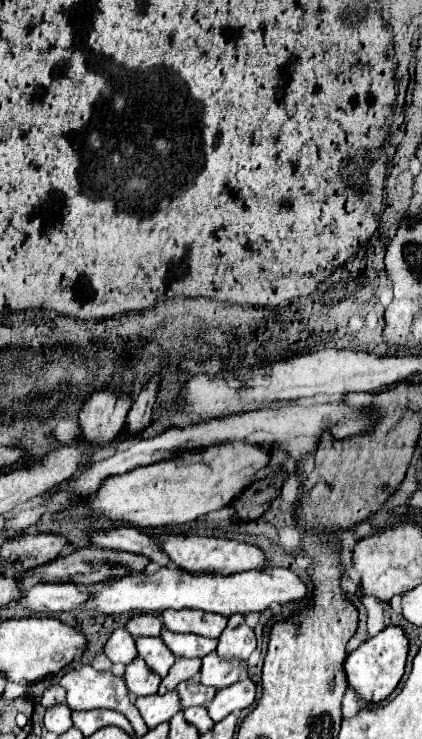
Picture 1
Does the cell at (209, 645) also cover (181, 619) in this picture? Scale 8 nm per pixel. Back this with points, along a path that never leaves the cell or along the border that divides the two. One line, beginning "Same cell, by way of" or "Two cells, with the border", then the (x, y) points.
Two cells, with the border (163, 626), (165, 628), (168, 628), (171, 632), (198, 634), (201, 636), (206, 636), (207, 638), (218, 639)

